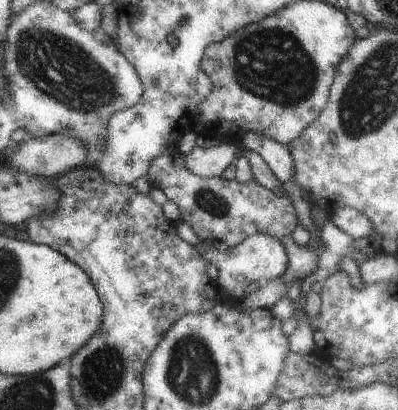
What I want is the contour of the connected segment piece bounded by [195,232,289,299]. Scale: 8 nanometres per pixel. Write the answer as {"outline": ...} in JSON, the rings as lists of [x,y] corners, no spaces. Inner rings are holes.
{"outline":[[[255,233],[251,237],[245,238],[231,249],[218,250],[211,244],[196,245],[195,249],[208,262],[214,264],[218,269],[218,278],[216,285],[224,298],[238,299],[241,298],[248,286],[252,282],[265,284],[272,279],[279,278],[287,269],[289,258],[284,251],[284,245],[281,240],[272,238],[271,236]]]}

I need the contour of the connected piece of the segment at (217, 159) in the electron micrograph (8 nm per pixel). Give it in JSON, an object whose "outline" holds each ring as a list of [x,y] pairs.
{"outline":[[[188,140],[181,148],[185,167],[199,177],[221,176],[224,169],[234,163],[238,156],[235,144],[201,147]]]}

